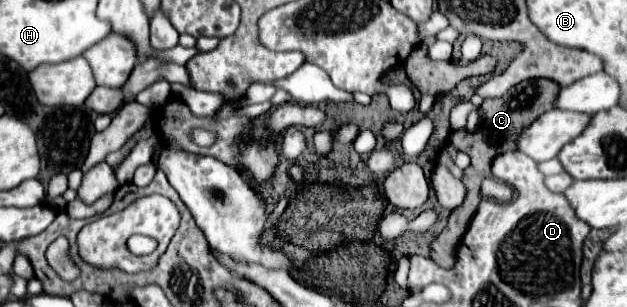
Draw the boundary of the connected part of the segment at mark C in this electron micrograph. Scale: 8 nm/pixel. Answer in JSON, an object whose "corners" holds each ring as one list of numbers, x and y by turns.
{"corners":[[534,78,534,80,524,80,518,86,514,86,506,96,500,98,488,98,482,102,480,106,480,126,474,134,470,132,452,132,450,134,450,144,456,146,458,150,466,152,472,162,470,168,464,170,464,184,468,188,466,200,470,200,472,204,480,202,480,184,484,178,492,176,490,166,492,160,498,154,504,152,512,152,518,148,518,138,520,134,544,112,552,110,556,106,556,96,560,92,560,86,548,78]]}

